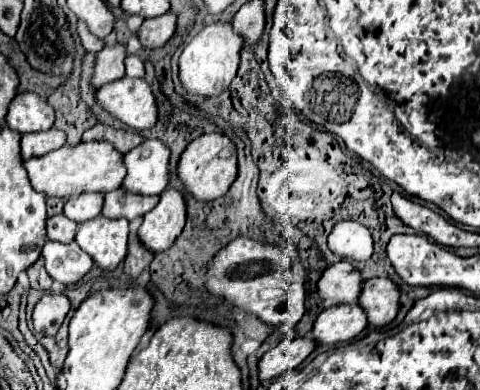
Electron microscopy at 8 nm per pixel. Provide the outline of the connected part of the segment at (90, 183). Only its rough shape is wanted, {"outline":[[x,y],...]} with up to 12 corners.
{"outline":[[104,141],[64,145],[24,161],[48,197],[108,193],[122,153]]}

